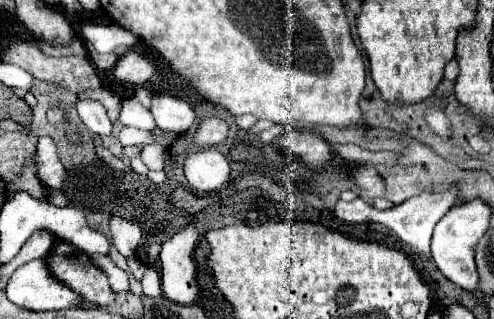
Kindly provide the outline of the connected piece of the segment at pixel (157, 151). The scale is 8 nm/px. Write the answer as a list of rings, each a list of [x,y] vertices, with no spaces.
[[[156,144],[146,145],[141,152],[141,160],[149,170],[163,170],[166,157],[167,150]]]

